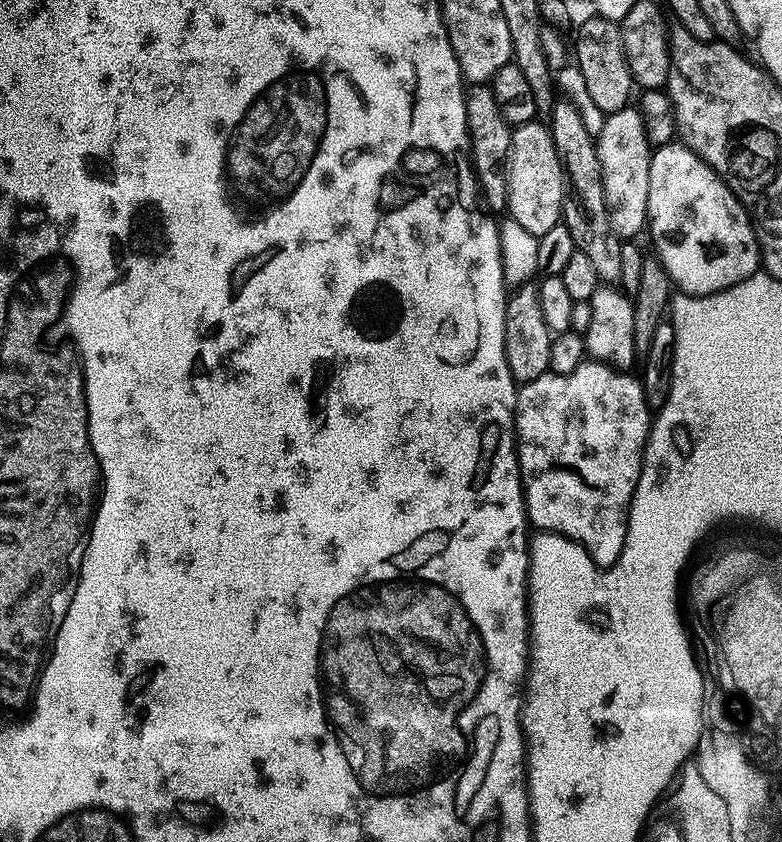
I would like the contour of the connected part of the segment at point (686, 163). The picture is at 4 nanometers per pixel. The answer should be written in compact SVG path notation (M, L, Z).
M683 142L661 144L650 162L650 194L648 195L650 232L656 242L655 252L673 285L686 296L709 296L726 290L753 276L762 268L762 249L752 217L744 203L728 189L719 176L697 152Z

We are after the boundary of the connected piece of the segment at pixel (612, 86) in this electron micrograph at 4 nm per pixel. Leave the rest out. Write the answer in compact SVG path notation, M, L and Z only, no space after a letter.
M600 15L590 16L589 20L581 22L580 29L576 32L574 62L582 70L582 78L586 78L586 90L598 108L606 114L617 112L629 107L631 100L628 99L632 96L632 88L634 89L634 81L624 53L620 26L619 23L608 21Z

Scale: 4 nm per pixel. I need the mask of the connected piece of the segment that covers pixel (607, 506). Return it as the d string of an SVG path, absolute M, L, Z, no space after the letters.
M591 358L585 359L583 364L578 366L578 370L574 370L570 374L566 374L565 376L558 376L555 374L545 374L539 376L538 378L534 378L530 381L530 383L523 385L516 393L516 455L520 458L520 479L524 485L524 507L528 514L528 519L530 521L531 527L536 530L543 530L545 532L557 532L558 535L564 536L568 540L572 541L573 545L582 547L588 551L587 559L591 561L591 563L595 564L597 569L603 570L609 568L611 564L616 564L618 562L618 558L622 554L622 550L624 549L624 543L626 542L626 534L628 533L628 511L632 508L632 499L634 498L634 494L636 493L636 487L638 486L638 478L640 477L640 467L644 464L644 448L648 444L648 433L652 427L652 422L654 419L653 413L650 411L648 407L648 400L644 397L644 386L643 383L639 379L636 380L624 370L617 370L612 367L611 364L606 364L598 360L593 360Z

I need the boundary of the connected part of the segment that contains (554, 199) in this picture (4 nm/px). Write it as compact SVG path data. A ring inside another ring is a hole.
M544 122L530 124L517 124L512 130L512 148L508 151L506 161L506 175L508 178L508 207L507 215L530 230L530 234L541 236L553 229L555 224L561 223L564 212L564 188L566 192L566 173L563 164L560 163L560 155L554 146L554 138Z

